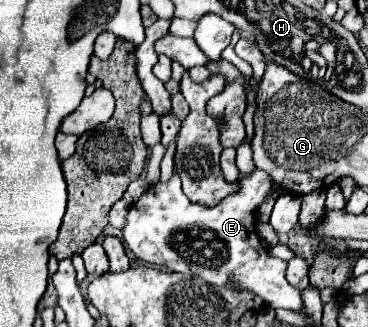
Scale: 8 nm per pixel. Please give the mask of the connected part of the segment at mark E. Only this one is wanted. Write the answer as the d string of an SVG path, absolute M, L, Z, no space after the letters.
M254 169L250 175L240 177L236 193L222 199L216 207L204 209L202 205L188 201L182 193L180 177L174 171L166 183L158 181L150 185L130 207L122 237L128 249L150 265L198 275L216 287L234 283L234 287L258 295L268 307L298 311L302 309L302 297L284 277L286 263L268 255L256 231L256 209L266 197L280 197L280 193L282 189L266 171Z

